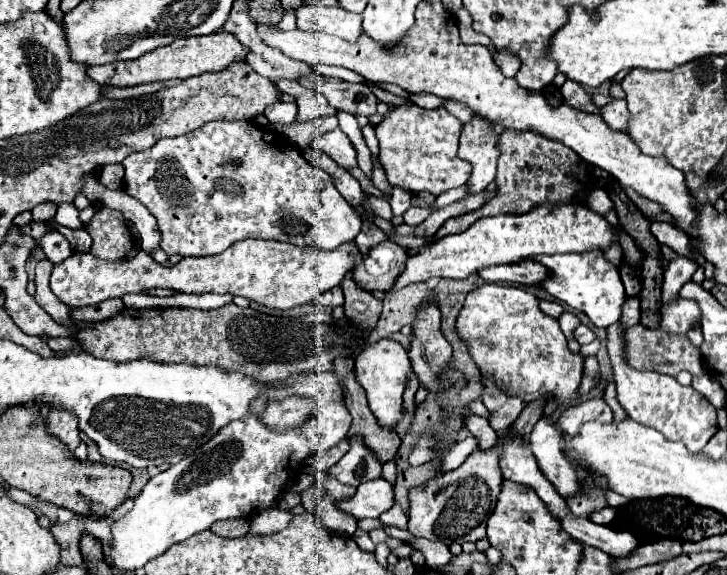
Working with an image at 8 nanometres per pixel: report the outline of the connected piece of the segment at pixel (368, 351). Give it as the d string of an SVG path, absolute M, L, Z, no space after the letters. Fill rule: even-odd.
M377 340L365 346L365 350L357 356L357 382L367 392L367 402L371 412L375 414L379 424L389 424L395 428L397 420L403 414L403 390L407 374L411 372L411 360L407 356L407 350L395 342L395 340Z

